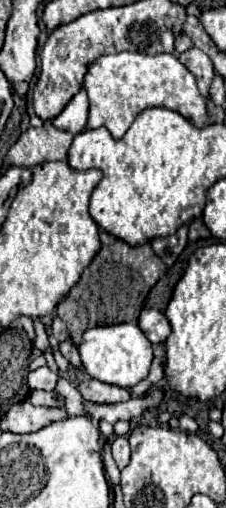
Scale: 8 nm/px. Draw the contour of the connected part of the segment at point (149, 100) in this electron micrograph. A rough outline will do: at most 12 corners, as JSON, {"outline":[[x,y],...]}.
{"outline":[[172,53],[104,55],[88,67],[88,129],[122,139],[166,107],[208,121],[194,75]]}

